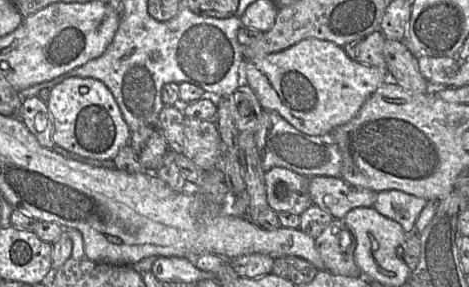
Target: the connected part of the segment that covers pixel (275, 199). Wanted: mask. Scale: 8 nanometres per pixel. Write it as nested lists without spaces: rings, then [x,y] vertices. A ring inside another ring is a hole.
[[[274,167],[264,174],[266,198],[276,213],[301,215],[313,205],[309,193],[309,178],[282,167]]]

